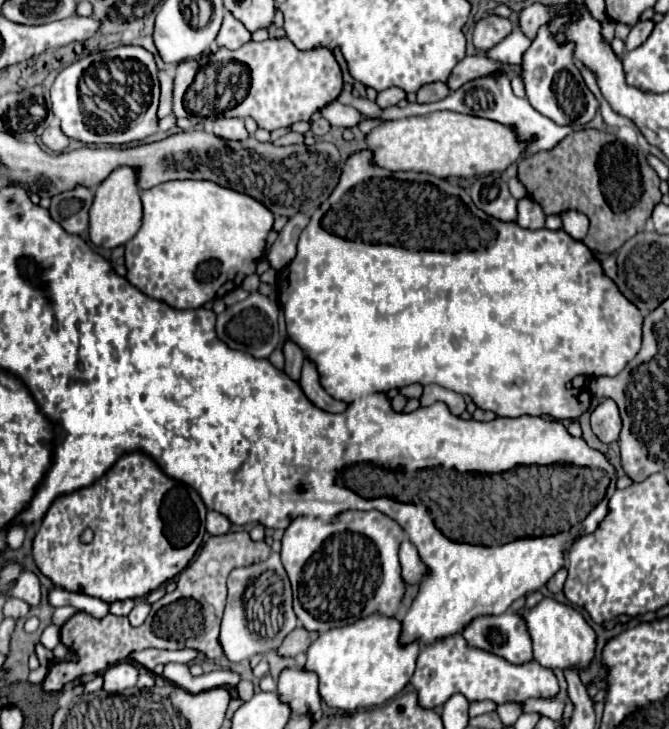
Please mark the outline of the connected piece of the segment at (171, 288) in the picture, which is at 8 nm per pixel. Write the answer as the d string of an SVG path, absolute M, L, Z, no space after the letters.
M173 180L141 192L143 224L125 244L127 280L145 296L161 300L171 308L193 310L225 296L241 286L243 278L255 272L263 256L265 238L273 226L273 214L251 196L223 188L207 180Z

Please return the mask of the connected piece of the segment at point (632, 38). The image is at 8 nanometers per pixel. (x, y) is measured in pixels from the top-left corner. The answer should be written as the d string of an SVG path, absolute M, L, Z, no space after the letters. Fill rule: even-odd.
M647 20L647 22L637 22L637 24L631 28L631 32L629 32L627 40L625 40L625 48L627 48L627 50L635 50L637 46L641 46L641 44L649 38L651 30L653 30L653 22L651 22L651 20Z

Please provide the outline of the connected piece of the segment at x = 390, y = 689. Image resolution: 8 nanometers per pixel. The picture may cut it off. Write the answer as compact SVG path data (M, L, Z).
M375 614L361 618L355 624L319 634L305 652L307 662L303 668L317 674L321 700L331 708L353 712L357 708L381 706L395 698L409 684L419 654L419 642L401 648L397 642L399 634L401 624L395 618Z

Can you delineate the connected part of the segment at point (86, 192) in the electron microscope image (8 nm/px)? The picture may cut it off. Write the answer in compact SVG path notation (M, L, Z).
M77 186L71 192L63 192L51 198L49 214L69 234L83 234L87 230L87 212L91 208L93 194L89 188Z

